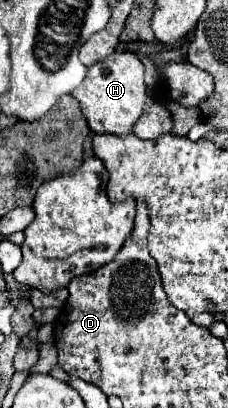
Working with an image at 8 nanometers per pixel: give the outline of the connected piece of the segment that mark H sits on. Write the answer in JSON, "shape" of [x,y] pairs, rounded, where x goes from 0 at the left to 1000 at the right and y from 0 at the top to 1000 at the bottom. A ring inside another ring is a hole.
{"shape":[[[491,130],[474,145],[404,159],[360,208],[316,223],[316,233],[351,248],[360,277],[412,326],[500,326],[553,336],[579,326],[588,301],[632,272],[649,218],[632,203],[632,159],[588,130]]]}

